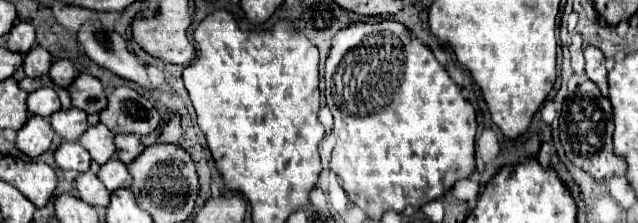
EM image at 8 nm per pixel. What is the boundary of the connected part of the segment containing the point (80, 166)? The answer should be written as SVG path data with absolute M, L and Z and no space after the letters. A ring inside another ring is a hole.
M63 142L55 150L55 164L61 170L73 170L73 172L87 172L89 170L89 154L81 148L79 142Z

